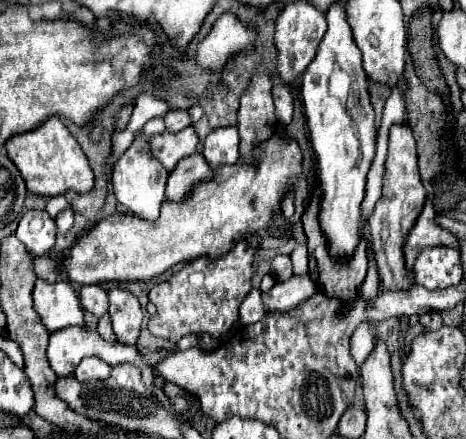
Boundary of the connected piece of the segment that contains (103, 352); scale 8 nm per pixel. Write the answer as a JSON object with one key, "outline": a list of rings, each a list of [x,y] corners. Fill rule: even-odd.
{"outline":[[[81,325],[65,327],[65,329],[59,329],[59,331],[53,331],[53,333],[51,333],[49,349],[47,349],[47,359],[49,359],[51,369],[53,369],[59,377],[73,375],[75,367],[79,365],[79,361],[85,359],[85,357],[91,357],[91,355],[103,359],[103,361],[109,363],[111,367],[115,367],[115,365],[119,365],[119,363],[139,363],[139,367],[141,367],[141,371],[143,371],[143,381],[147,383],[147,387],[151,387],[153,395],[155,395],[165,407],[171,407],[171,401],[165,397],[165,393],[155,387],[153,375],[151,375],[151,369],[149,369],[149,363],[141,357],[141,353],[137,351],[137,347],[123,345],[123,343],[117,343],[117,341],[107,341],[107,339],[103,339],[97,331],[91,331],[87,325],[83,325],[83,327],[81,327]]]}

